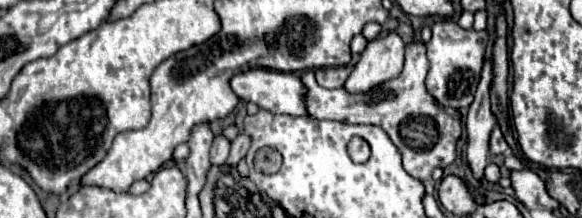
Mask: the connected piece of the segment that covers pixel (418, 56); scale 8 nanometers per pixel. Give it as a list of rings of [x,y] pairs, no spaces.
[[[420,42],[406,46],[406,62],[400,76],[380,84],[368,94],[348,94],[344,88],[328,90],[316,84],[314,72],[308,70],[302,74],[302,82],[308,86],[308,112],[318,120],[340,120],[346,124],[374,124],[384,128],[390,140],[398,146],[408,174],[418,180],[428,180],[434,168],[446,168],[456,158],[456,142],[462,134],[462,122],[458,110],[442,108],[424,86],[428,72],[426,48]]]

